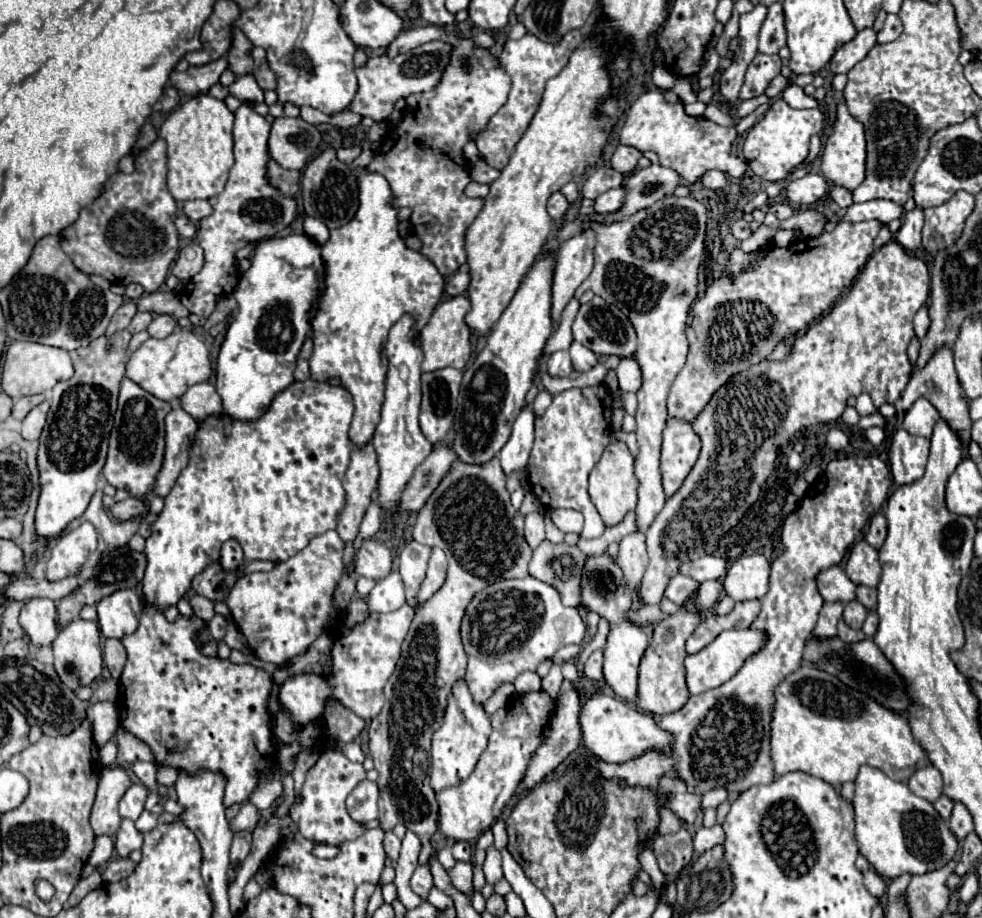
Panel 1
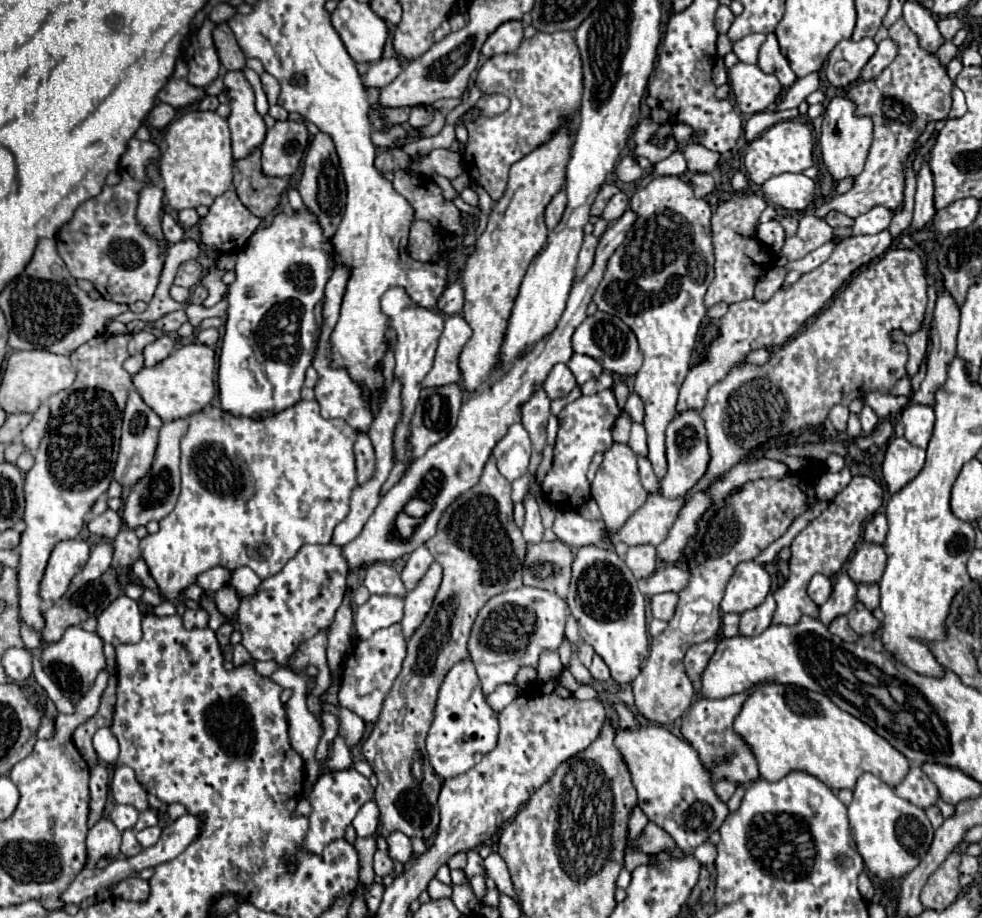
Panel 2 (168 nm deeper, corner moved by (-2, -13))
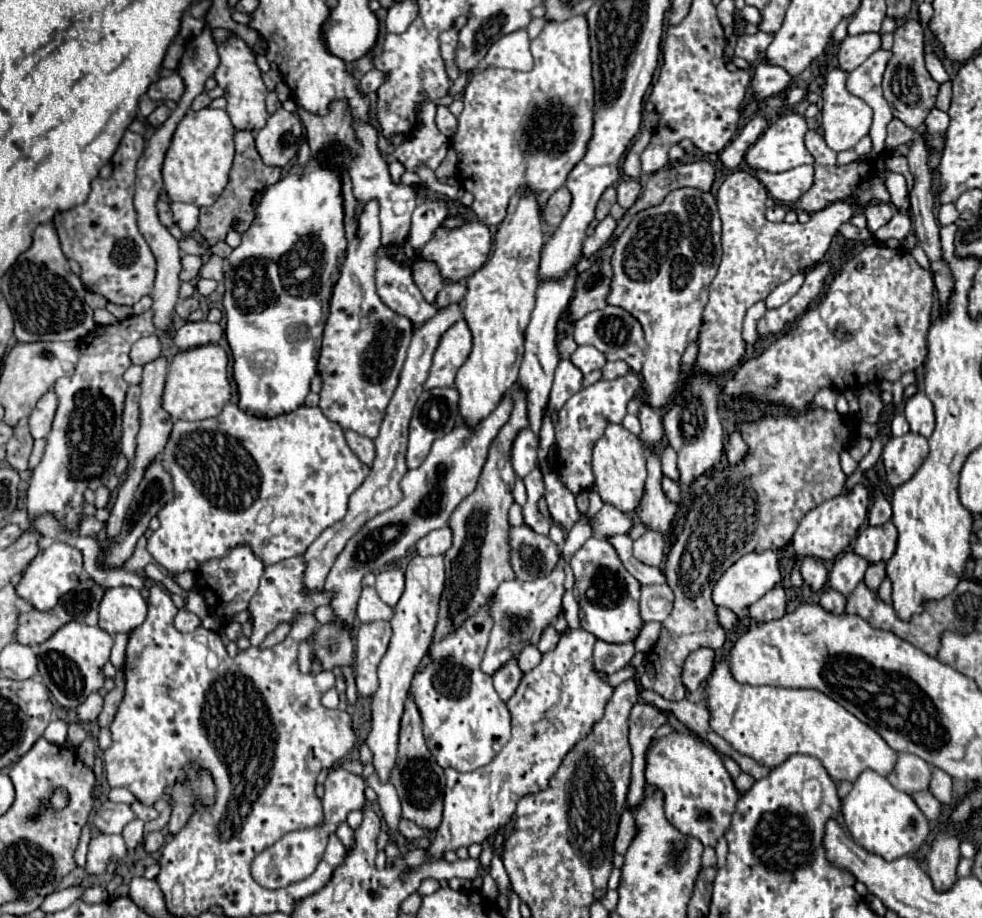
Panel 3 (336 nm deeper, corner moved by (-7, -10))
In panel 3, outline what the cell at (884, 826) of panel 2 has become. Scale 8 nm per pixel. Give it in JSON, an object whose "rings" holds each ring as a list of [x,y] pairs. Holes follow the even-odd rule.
{"rings":[[[871,769],[863,771],[859,779],[853,783],[851,793],[843,799],[841,815],[853,841],[869,853],[883,857],[885,861],[895,861],[899,857],[917,853],[929,837],[929,821],[917,807],[913,797],[903,791],[897,791],[887,781],[887,777]]]}

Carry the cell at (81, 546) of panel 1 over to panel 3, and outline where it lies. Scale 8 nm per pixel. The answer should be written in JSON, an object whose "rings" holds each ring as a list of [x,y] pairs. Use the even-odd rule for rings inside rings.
{"rings":[[[53,541],[49,547],[41,549],[39,555],[21,573],[21,577],[19,577],[17,585],[15,585],[17,587],[17,595],[23,601],[31,603],[39,611],[53,609],[57,605],[59,597],[63,597],[67,591],[71,591],[79,583],[81,571],[83,571],[83,555],[81,555],[81,551],[75,549],[69,543]]]}

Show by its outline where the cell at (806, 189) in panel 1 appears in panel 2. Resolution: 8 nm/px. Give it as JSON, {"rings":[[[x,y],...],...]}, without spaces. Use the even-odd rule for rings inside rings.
{"rings":[[[780,174],[762,184],[766,200],[774,206],[804,212],[812,204],[814,182],[804,174]]]}

